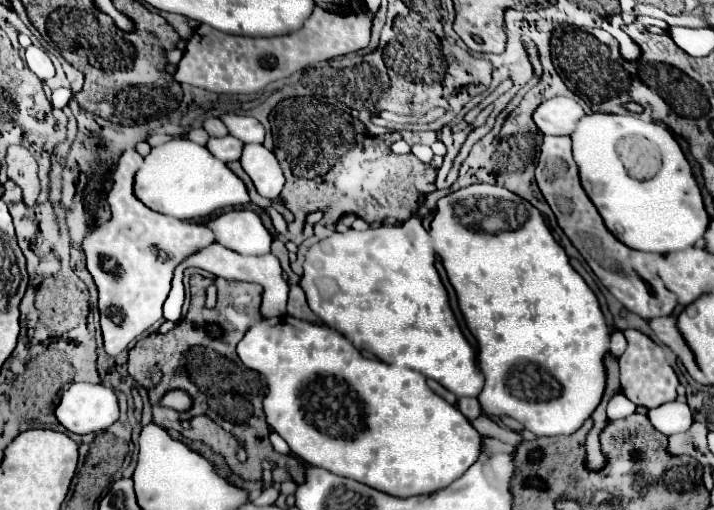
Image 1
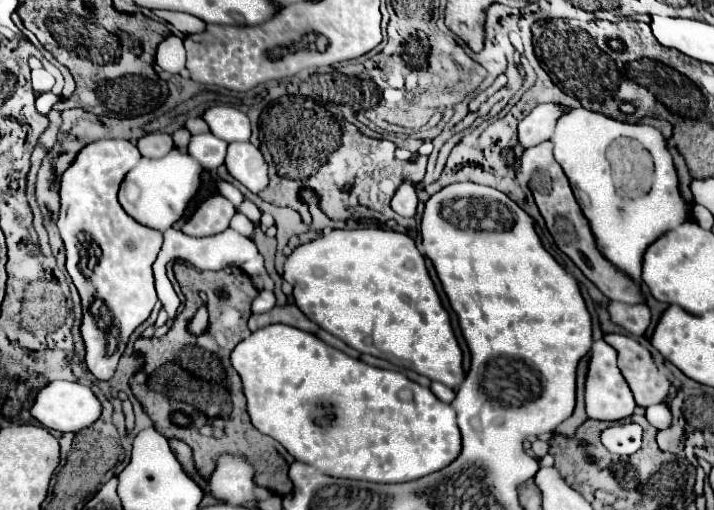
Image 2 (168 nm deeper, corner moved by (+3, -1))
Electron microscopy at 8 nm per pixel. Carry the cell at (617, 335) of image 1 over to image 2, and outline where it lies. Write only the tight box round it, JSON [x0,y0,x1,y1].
[586,340,636,420]

